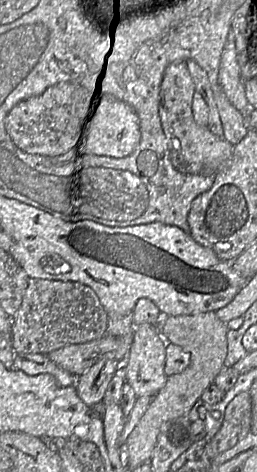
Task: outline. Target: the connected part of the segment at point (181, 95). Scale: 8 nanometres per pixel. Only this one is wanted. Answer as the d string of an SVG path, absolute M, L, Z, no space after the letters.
M184 61L170 64L160 86L160 117L168 140L173 166L184 174L215 174L230 161L233 145L211 133L208 127L199 126L193 117L192 101L194 81Z

